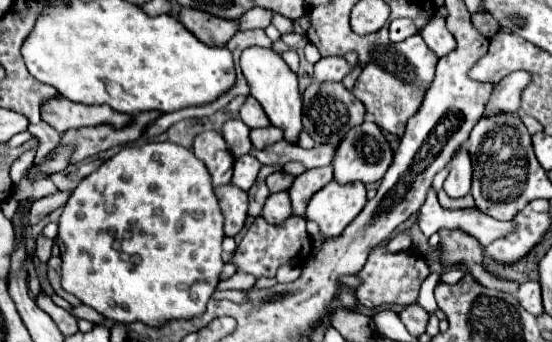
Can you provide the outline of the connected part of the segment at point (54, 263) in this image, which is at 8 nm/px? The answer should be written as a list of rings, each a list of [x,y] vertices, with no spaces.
[[[51,257],[51,259],[49,259],[49,263],[47,263],[47,267],[49,267],[49,283],[51,283],[51,287],[55,289],[55,293],[57,293],[59,297],[67,299],[73,307],[75,307],[75,305],[79,305],[81,301],[79,301],[77,297],[69,295],[69,293],[61,287],[61,259],[59,259],[59,257]]]

